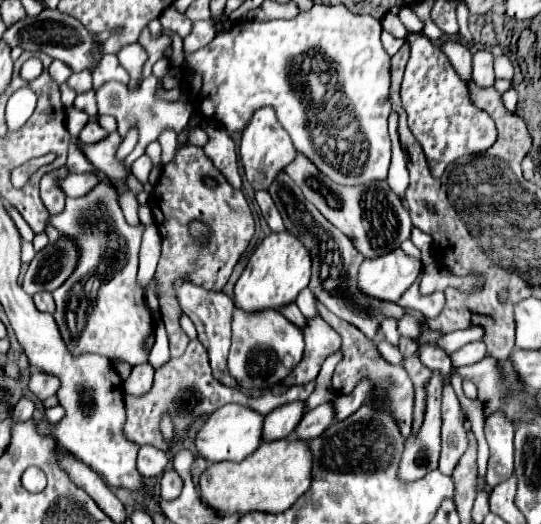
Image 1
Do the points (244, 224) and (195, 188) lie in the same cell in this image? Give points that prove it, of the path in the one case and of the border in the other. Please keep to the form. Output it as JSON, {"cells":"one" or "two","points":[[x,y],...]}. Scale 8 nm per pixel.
{"cells":"one","points":[[194,199]]}

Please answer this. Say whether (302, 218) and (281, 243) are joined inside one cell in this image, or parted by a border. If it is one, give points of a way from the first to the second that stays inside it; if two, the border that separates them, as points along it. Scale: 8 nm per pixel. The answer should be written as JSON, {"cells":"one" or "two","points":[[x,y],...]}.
{"cells":"two","points":[[287,231],[292,236],[298,238],[302,242],[303,247],[306,247],[310,253],[311,280],[309,287]]}

